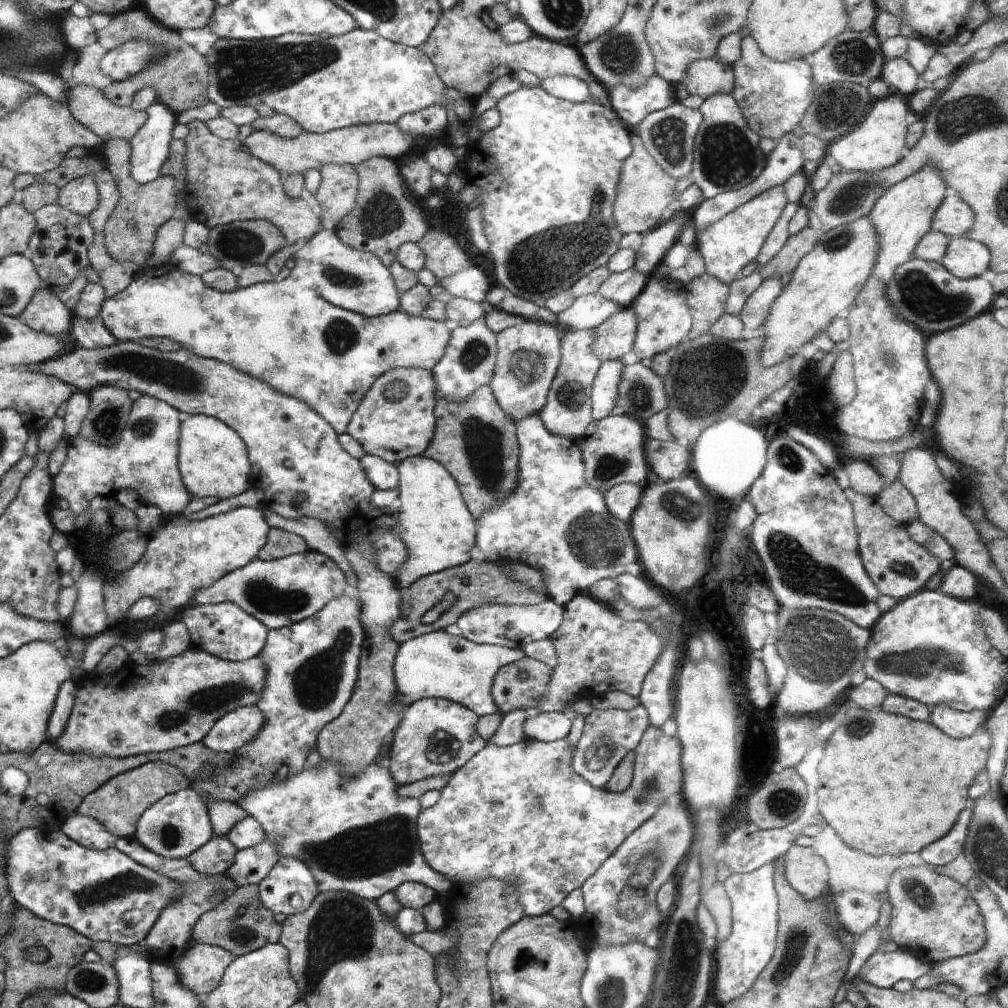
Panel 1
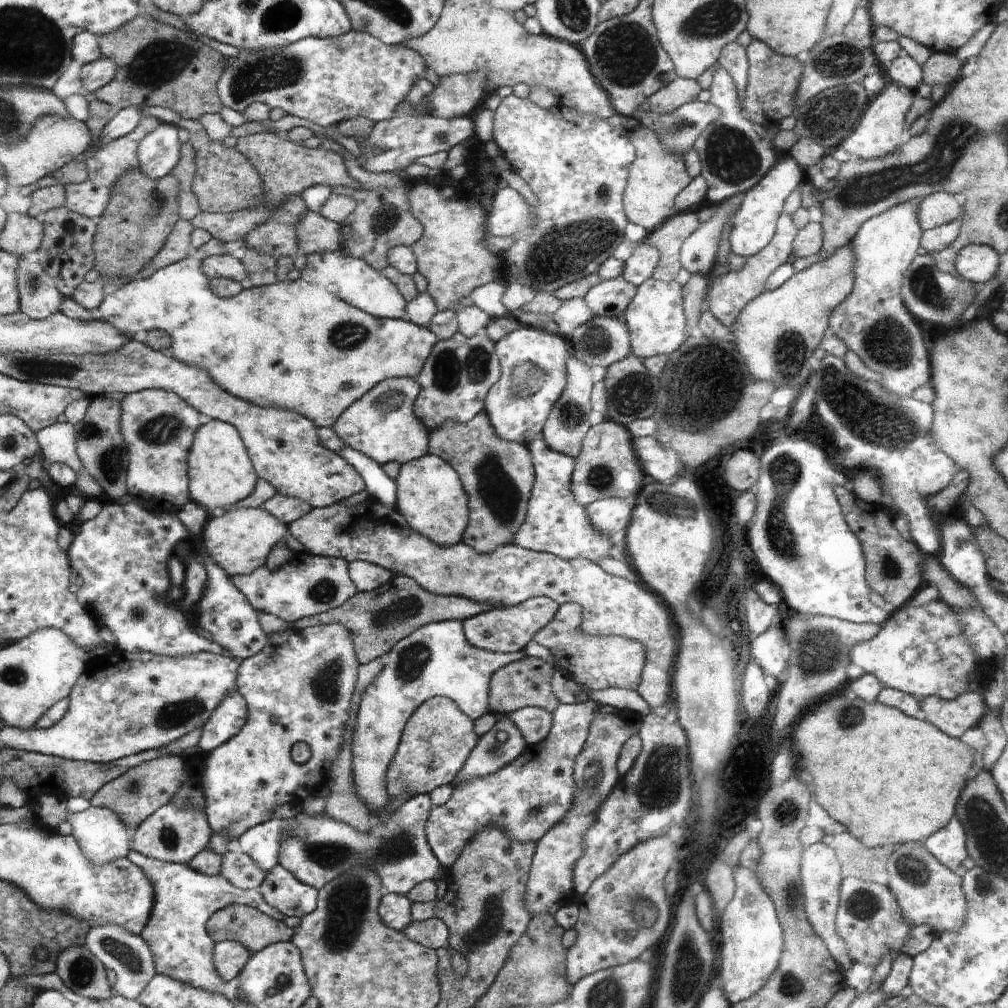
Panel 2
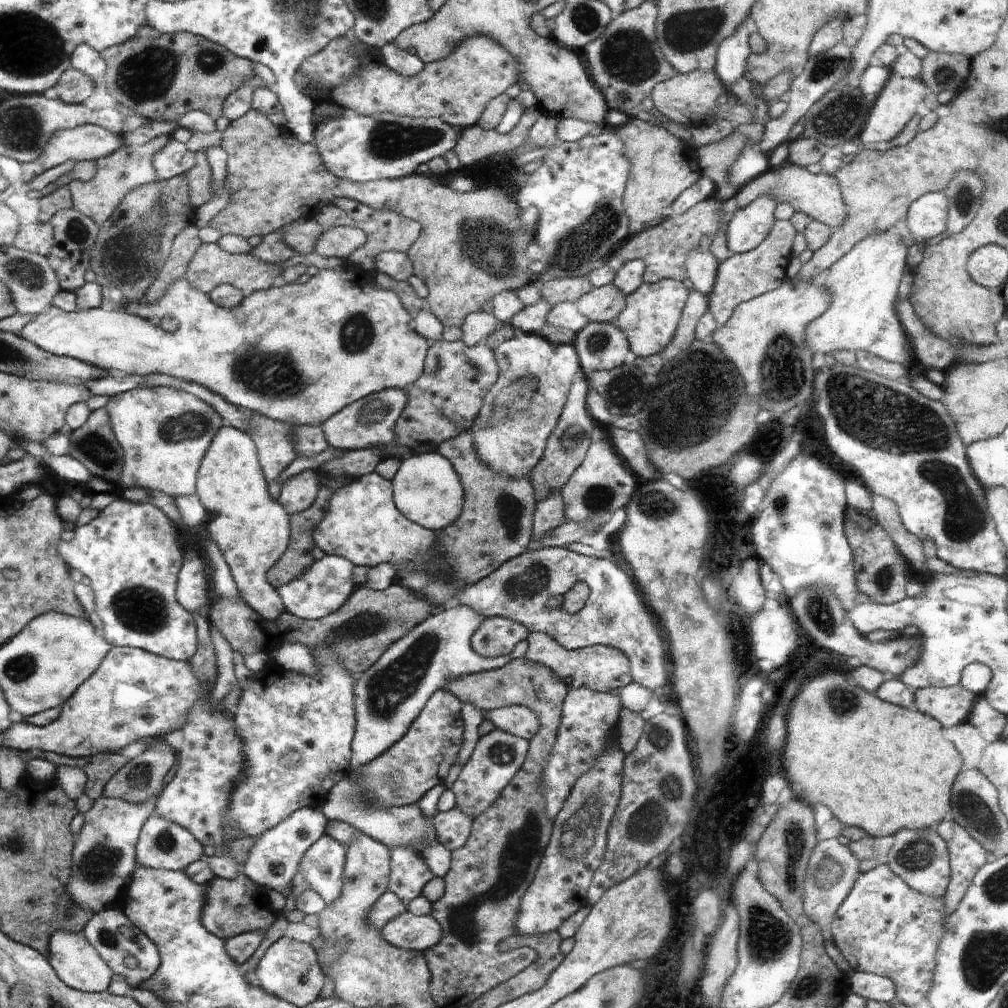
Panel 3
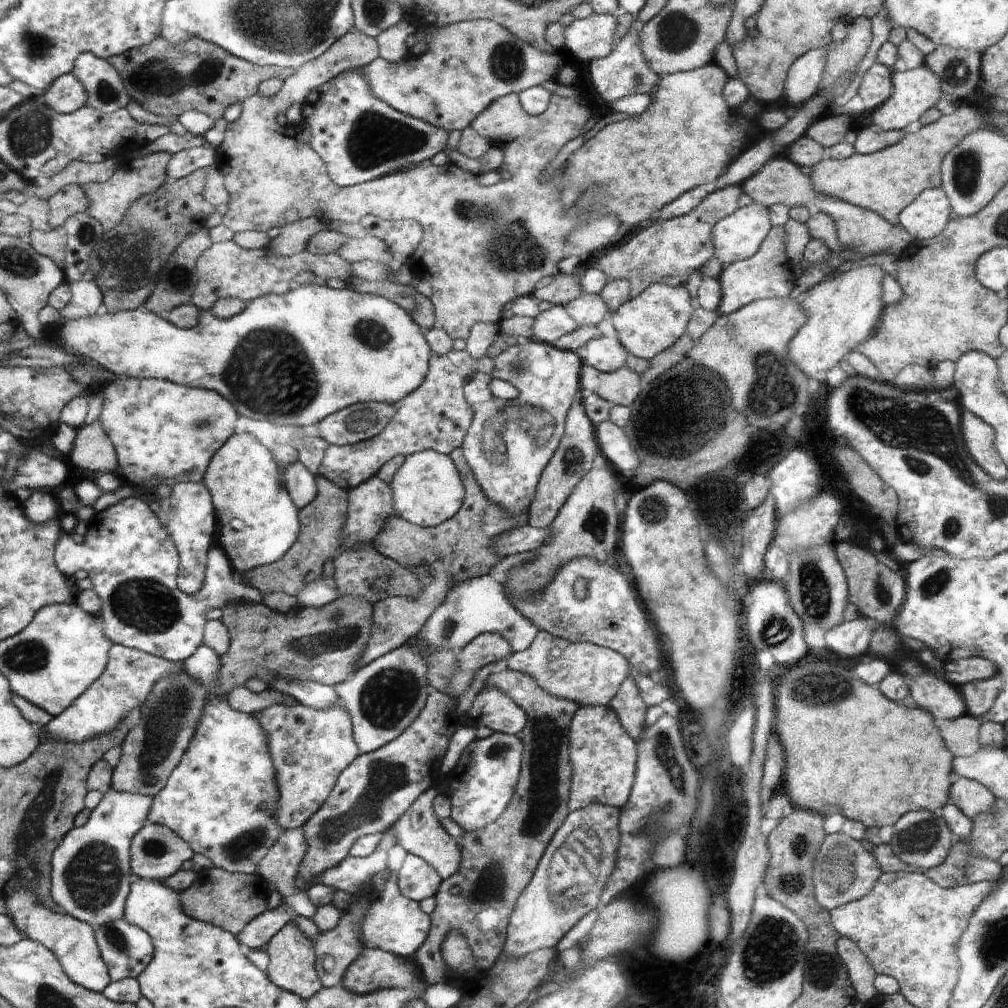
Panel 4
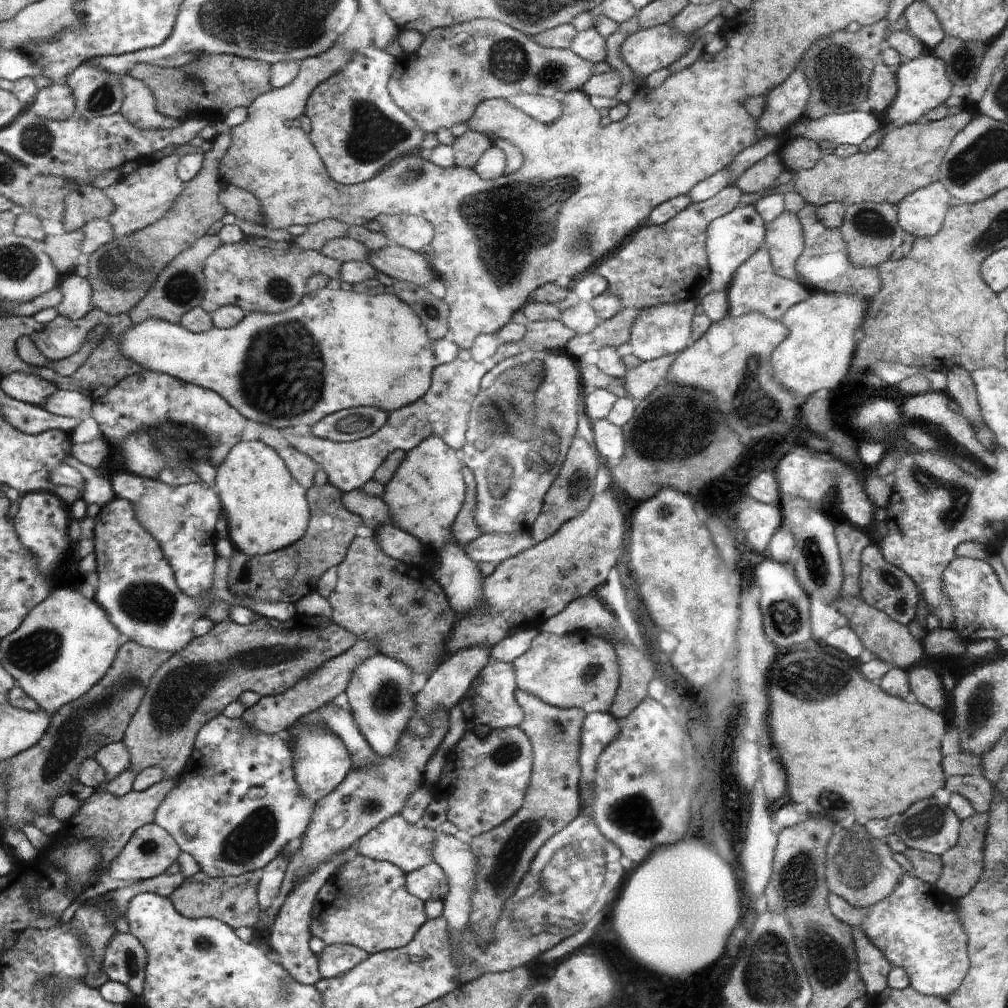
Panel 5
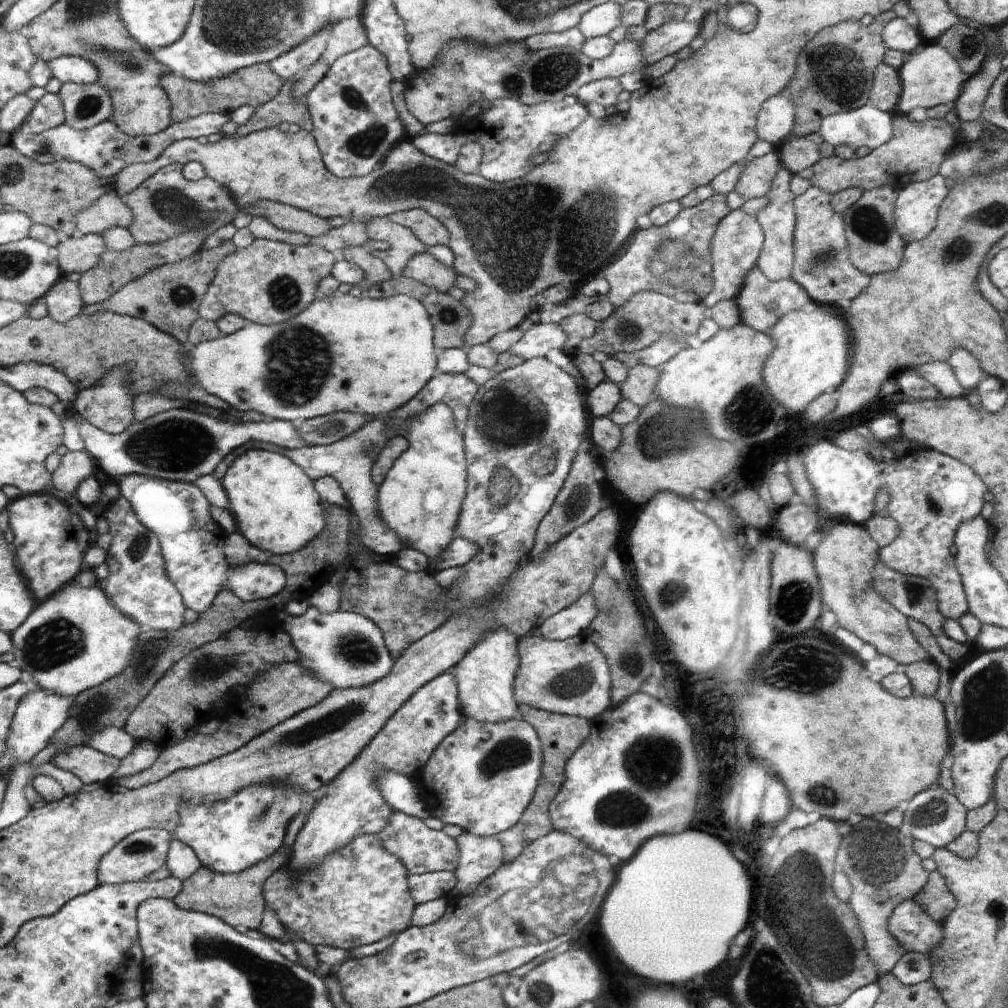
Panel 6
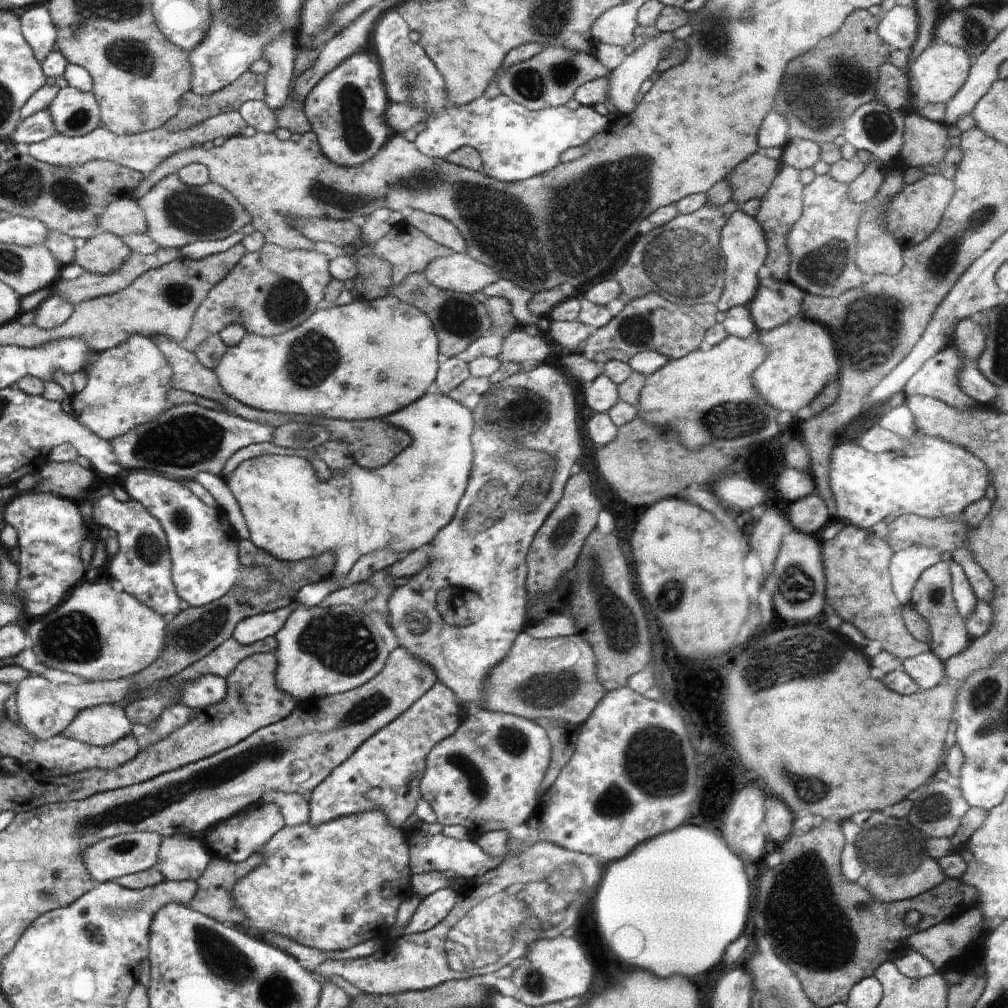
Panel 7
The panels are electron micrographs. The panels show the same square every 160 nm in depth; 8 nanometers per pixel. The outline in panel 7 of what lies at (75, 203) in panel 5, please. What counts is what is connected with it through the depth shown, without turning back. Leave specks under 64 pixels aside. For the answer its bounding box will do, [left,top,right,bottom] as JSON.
[97,196,148,238]

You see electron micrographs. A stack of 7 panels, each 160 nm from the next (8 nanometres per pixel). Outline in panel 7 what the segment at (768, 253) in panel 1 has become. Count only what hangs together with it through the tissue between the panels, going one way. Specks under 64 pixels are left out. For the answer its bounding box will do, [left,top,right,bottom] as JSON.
[748,277,805,332]

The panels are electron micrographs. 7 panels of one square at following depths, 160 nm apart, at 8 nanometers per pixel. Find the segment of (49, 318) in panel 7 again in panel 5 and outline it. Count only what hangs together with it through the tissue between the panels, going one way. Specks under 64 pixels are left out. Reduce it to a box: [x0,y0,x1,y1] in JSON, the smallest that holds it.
[56,271,93,321]

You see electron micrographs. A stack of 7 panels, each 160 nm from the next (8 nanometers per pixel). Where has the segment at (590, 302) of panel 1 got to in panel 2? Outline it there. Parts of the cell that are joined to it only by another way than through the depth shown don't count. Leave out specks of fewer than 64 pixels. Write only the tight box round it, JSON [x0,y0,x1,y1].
[551,298,595,337]

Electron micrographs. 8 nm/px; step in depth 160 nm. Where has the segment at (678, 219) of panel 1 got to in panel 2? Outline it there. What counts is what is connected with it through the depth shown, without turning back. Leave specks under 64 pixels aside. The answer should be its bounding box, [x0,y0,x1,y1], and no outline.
[623,242,660,287]

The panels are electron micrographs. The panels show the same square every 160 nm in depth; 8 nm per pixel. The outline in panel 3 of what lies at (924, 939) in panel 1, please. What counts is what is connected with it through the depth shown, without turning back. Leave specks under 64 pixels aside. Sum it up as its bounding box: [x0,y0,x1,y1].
[888,825,951,897]

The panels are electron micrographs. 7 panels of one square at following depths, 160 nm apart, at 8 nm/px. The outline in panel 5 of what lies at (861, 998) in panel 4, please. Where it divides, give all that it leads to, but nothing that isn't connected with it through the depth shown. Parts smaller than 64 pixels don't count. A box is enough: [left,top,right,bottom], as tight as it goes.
[853,929,893,998]

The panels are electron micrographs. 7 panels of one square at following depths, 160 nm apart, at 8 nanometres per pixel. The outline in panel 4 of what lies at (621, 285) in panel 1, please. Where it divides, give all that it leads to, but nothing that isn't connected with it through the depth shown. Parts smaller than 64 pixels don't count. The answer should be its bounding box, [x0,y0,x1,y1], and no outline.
[565,293,610,326]

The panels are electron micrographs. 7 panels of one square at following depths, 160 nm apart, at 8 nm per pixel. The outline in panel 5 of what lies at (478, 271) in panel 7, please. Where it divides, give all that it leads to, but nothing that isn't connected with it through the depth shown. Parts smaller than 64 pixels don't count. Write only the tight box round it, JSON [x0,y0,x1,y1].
[369,244,434,285]

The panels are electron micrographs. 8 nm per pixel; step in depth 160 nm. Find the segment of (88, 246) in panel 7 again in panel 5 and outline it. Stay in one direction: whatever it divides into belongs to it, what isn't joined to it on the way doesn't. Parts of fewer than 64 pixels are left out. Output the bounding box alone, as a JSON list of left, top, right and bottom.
[45,230,85,276]

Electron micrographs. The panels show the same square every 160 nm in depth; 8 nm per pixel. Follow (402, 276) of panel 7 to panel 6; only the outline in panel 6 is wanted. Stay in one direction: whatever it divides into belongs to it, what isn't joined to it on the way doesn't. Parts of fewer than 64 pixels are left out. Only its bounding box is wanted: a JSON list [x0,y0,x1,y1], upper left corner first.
[366,217,426,278]

